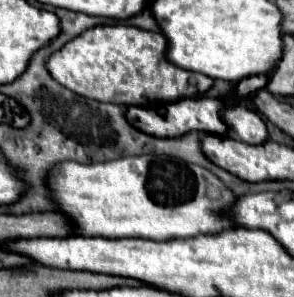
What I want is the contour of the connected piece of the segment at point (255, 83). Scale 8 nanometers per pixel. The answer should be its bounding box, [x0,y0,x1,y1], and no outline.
[237,75,269,95]

